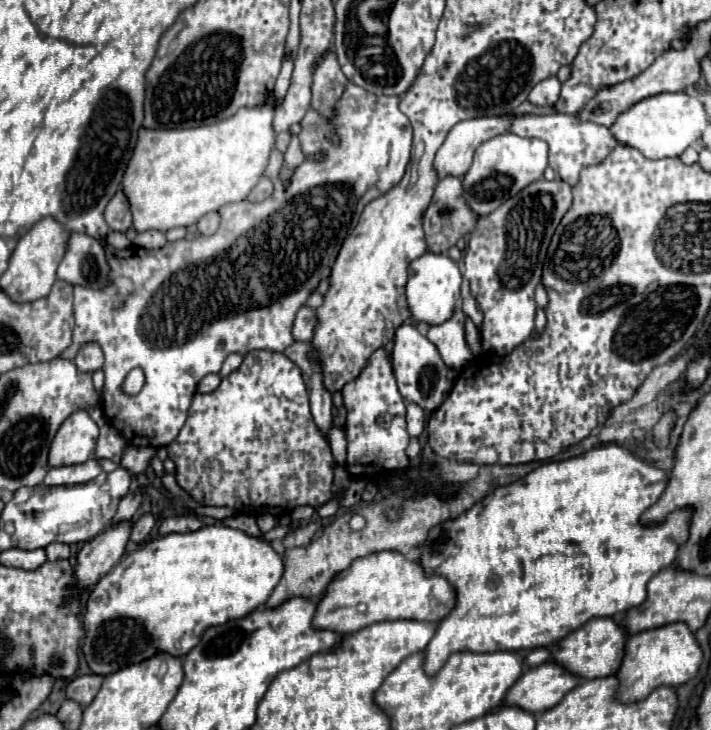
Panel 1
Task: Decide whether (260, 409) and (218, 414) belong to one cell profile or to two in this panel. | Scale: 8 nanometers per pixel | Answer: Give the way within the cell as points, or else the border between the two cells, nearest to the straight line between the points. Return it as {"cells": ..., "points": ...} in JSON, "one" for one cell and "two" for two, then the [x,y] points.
{"cells":"one","points":[[220,415]]}

